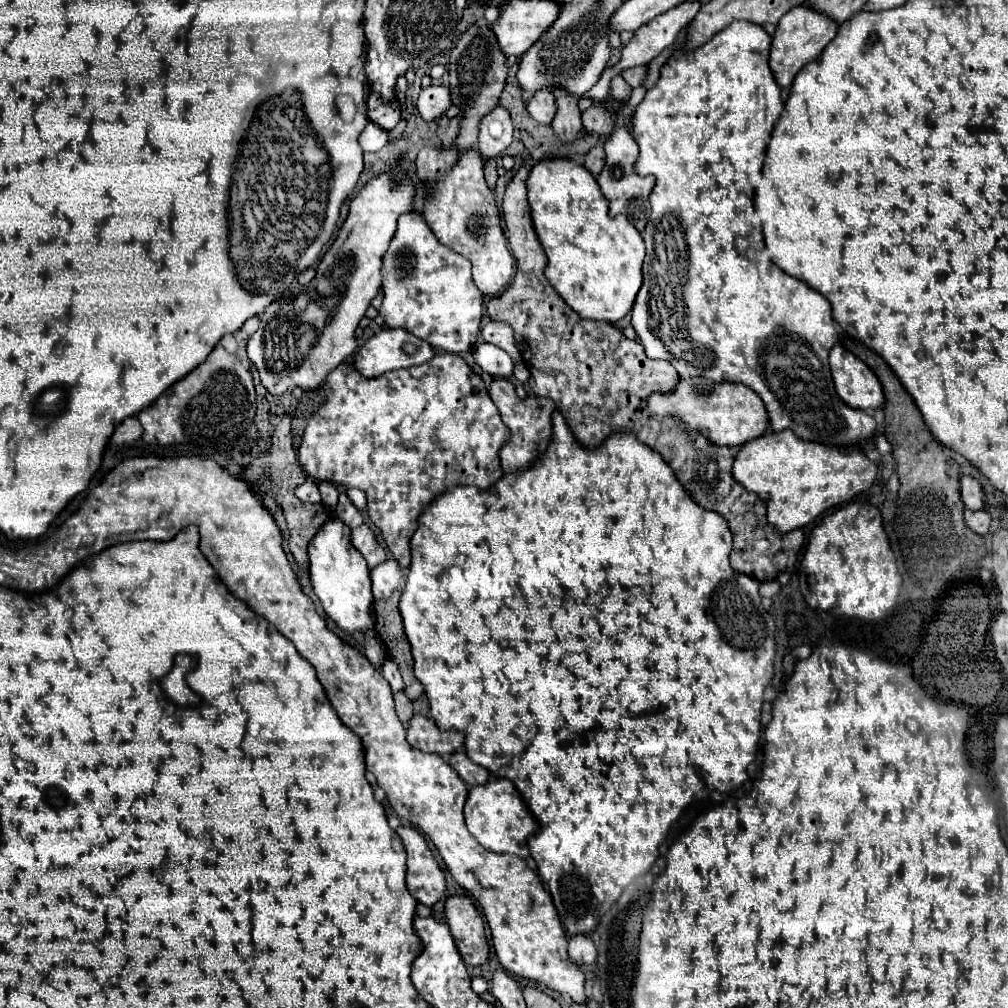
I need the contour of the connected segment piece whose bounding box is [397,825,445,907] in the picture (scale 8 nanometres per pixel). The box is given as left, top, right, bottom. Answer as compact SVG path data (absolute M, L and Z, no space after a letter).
M399 825L397 835L401 837L407 851L407 889L423 905L431 907L445 897L445 875L427 847L423 835L409 825Z

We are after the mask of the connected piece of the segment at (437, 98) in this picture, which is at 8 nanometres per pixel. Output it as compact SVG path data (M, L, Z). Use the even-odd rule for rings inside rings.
M431 85L427 89L421 89L419 99L417 99L417 111L425 121L433 121L451 107L451 95L447 87L441 85Z

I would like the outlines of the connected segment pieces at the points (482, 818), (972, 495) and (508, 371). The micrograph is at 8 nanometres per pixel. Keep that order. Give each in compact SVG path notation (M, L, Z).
M491 777L489 783L473 785L465 801L465 821L469 833L479 841L479 845L487 847L489 851L509 853L523 859L529 857L529 847L525 845L525 839L535 833L537 823L509 779Z
M961 477L961 499L965 503L967 509L983 509L983 503L985 503L985 493L979 485L977 479L973 477Z
M481 343L475 347L475 361L493 377L511 377L515 371L513 357L491 343Z

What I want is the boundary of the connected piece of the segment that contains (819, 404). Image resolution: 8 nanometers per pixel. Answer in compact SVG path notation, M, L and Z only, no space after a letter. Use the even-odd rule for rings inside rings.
M733 21L733 25L725 27L723 31L719 31L711 41L707 41L703 47L695 49L695 51L677 51L677 55L673 55L663 67L661 67L661 77L657 81L657 85L653 89L647 91L645 99L637 105L635 115L633 115L633 137L639 145L639 159L635 161L635 171L639 176L655 175L657 183L655 189L649 195L653 213L647 221L647 227L643 231L643 239L645 239L645 247L647 247L647 257L643 263L643 287L637 293L635 305L633 305L633 315L631 315L631 325L641 341L641 345L645 347L645 355L651 359L665 359L669 361L679 377L693 377L693 375L703 375L707 379L713 379L715 383L743 383L745 387L753 389L765 403L765 409L769 413L769 425L773 431L783 431L783 429L791 429L799 439L805 441L815 441L815 443L823 443L823 445L835 445L835 447L851 447L851 445L861 445L865 443L873 443L873 435L877 429L875 419L861 411L861 409L851 409L849 405L845 405L845 401L837 395L833 379L831 379L831 371L829 371L829 351L831 347L837 343L837 331L835 331L835 321L831 315L831 305L829 301L815 289L811 289L807 283L783 273L781 269L777 269L775 265L771 265L771 261L767 257L763 257L763 243L751 243L751 247L747 251L739 251L735 247L735 241L739 237L751 241L753 237L753 223L751 217L755 213L755 191L763 179L763 159L765 159L765 151L767 151L767 143L771 139L771 131L777 123L779 117L779 109L783 109L781 103L781 89L777 87L773 73L769 71L769 45L771 45L771 37L765 33L765 29L761 25L755 23L747 23L747 21ZM775 337L793 337L803 341L809 347L769 347L773 343Z

